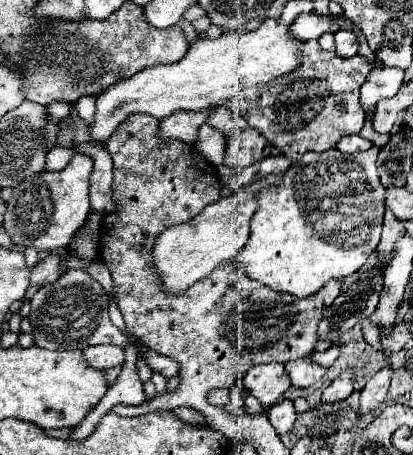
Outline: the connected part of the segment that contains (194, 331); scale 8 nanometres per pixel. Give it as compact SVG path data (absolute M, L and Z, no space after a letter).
M135 113L127 117L113 135L107 139L105 149L113 157L115 177L113 177L113 213L105 213L99 227L99 257L109 267L117 291L117 305L125 317L127 333L145 343L151 351L159 355L167 355L181 365L179 371L179 387L169 395L155 397L155 405L115 405L111 411L121 417L139 417L155 411L173 411L177 407L191 407L205 415L207 425L221 431L229 439L239 439L239 421L237 417L225 413L221 407L213 407L207 403L207 393L217 387L231 387L237 379L241 379L251 367L259 363L287 363L293 359L309 357L315 353L317 345L317 325L323 317L323 309L333 305L335 297L341 293L341 281L333 279L325 285L317 295L309 299L297 299L293 295L277 293L253 279L247 277L245 269L233 265L233 261L221 263L213 269L211 275L197 281L181 295L171 295L165 291L151 293L151 277L159 277L153 267L153 245L159 231L169 229L171 225L185 223L193 215L199 215L203 207L221 199L221 183L217 169L199 153L195 145L183 143L179 139L163 141L159 139L159 119L143 113Z

